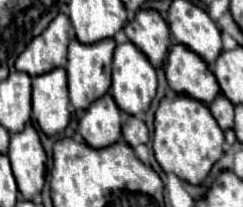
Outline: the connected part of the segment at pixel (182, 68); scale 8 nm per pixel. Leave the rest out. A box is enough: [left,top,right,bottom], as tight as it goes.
[164,44,220,104]

